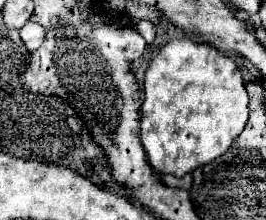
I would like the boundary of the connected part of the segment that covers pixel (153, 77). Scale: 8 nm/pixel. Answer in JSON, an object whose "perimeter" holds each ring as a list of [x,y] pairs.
{"perimeter":[[[190,39],[170,41],[152,59],[144,79],[140,143],[154,171],[184,177],[226,153],[248,119],[242,73],[212,45]]]}

